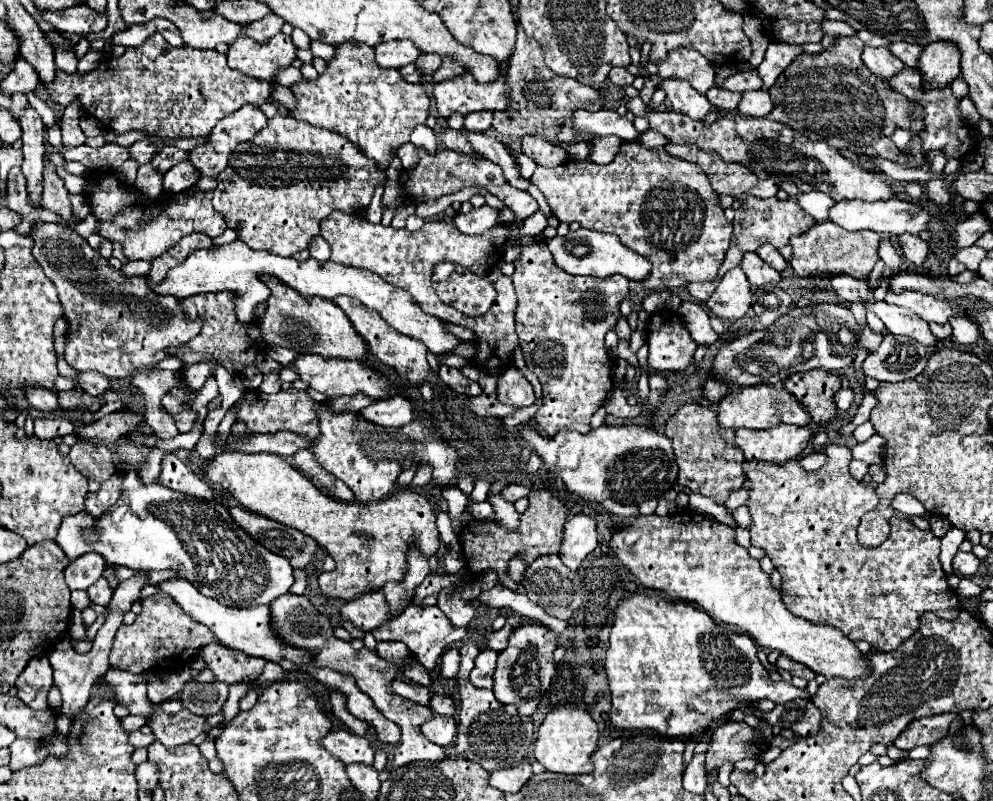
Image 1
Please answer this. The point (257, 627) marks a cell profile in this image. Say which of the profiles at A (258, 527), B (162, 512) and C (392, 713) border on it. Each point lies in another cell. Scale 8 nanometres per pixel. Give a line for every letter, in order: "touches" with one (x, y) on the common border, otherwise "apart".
A: apart
B: touches (217, 599)
C: touches (284, 641)

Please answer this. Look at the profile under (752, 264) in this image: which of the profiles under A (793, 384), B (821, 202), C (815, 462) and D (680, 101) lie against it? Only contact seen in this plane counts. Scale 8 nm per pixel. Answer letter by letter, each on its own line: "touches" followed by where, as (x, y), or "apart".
A: apart
B: apart
C: apart
D: apart

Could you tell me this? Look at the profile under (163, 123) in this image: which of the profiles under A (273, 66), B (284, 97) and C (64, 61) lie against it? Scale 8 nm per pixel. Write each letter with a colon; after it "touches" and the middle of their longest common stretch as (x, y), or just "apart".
A: touches (245, 74)
B: touches (272, 91)
C: touches (66, 71)

